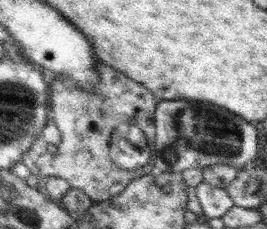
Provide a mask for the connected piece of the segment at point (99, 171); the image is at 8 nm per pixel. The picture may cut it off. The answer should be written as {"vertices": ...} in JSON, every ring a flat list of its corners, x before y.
{"vertices":[[98,64,98,86,92,92,78,90,70,80,58,77,50,88,50,120,60,131,61,141,56,154,42,154,34,160,39,174,43,177,58,177,67,180,72,188,82,190,94,202,120,194,129,182,150,174,152,159,140,170,123,170,116,167,110,157,111,132,122,123,134,123,146,135,150,144,155,142,155,108,158,100,142,84,127,78,122,72]]}

